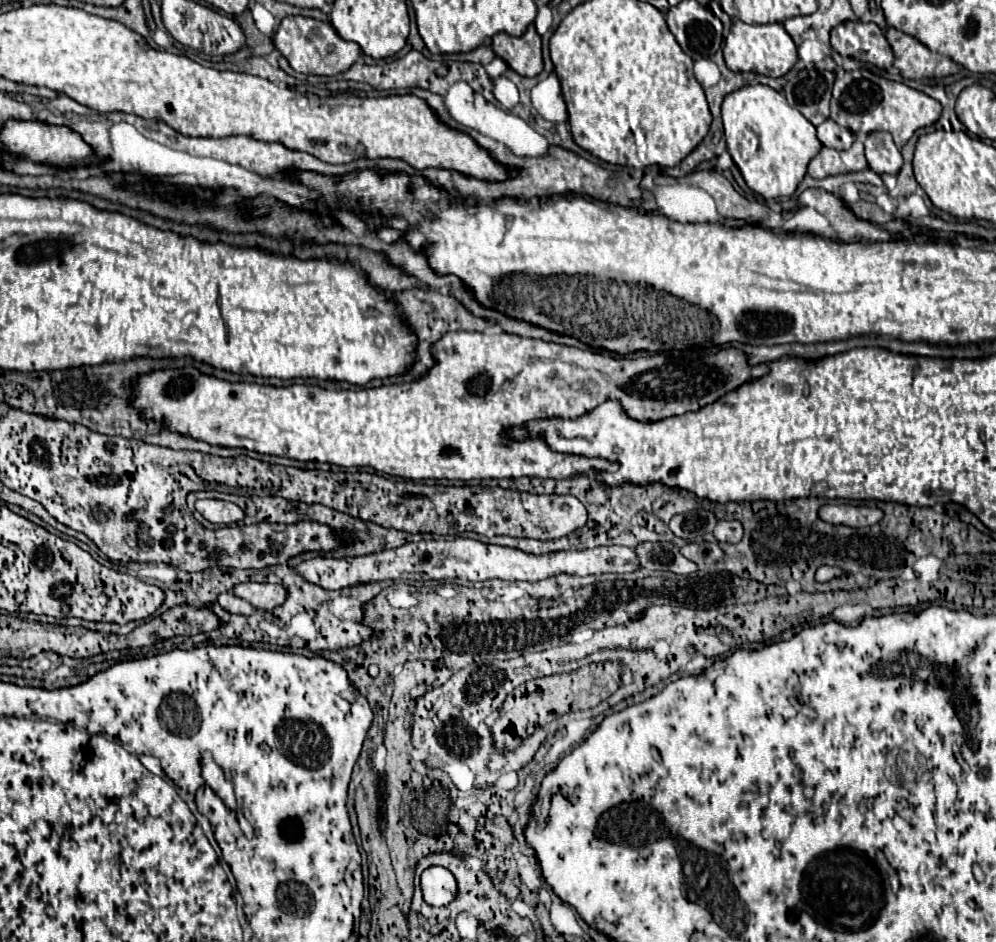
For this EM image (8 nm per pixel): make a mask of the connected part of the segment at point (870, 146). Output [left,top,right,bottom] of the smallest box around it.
[866,132,902,176]

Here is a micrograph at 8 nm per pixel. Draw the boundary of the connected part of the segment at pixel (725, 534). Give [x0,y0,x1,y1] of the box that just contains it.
[714,520,744,544]

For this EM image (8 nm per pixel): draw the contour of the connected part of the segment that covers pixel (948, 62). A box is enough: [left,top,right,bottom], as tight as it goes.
[886,28,960,78]

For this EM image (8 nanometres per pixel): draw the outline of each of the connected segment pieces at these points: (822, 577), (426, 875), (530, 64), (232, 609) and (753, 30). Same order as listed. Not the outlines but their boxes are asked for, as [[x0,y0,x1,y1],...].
[[816,566,844,582],[420,866,458,906],[492,24,544,78],[218,592,254,614],[724,20,798,78]]

